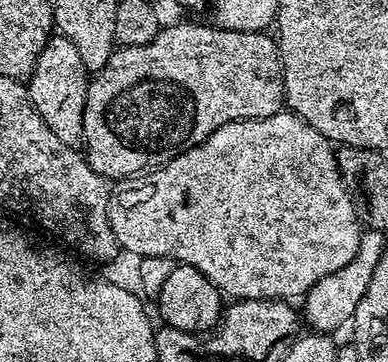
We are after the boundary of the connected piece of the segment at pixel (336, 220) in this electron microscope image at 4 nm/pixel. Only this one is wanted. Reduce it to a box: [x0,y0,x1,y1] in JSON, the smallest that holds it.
[109,108,363,300]

